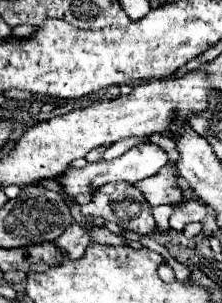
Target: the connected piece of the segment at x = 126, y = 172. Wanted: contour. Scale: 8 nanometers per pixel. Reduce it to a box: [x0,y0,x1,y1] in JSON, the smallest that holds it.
[61,143,169,197]

